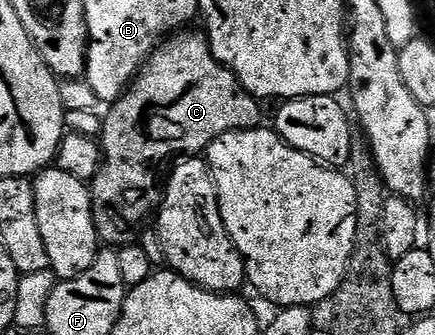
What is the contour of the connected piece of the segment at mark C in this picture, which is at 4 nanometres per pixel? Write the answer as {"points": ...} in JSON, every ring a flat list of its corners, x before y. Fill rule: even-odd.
{"points":[[178,31,165,38,147,57,126,92,104,113,100,128,102,166,92,182,94,222,103,230,141,230,147,224,145,221,149,217,151,220,159,210,163,195,159,185,175,162,205,154,206,148,220,139,220,135,241,129,257,129,263,124,263,102,253,97,238,81,238,76,228,66,221,65,216,55,212,55,209,36,202,31,186,32,190,31]]}

